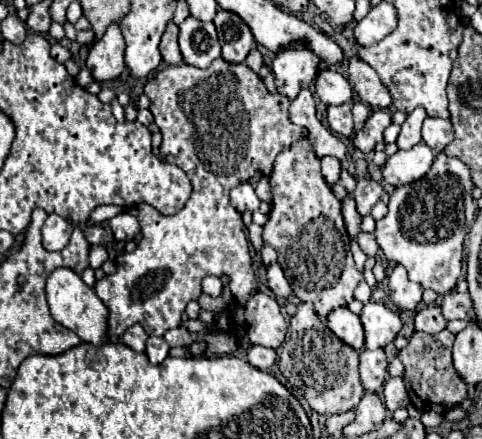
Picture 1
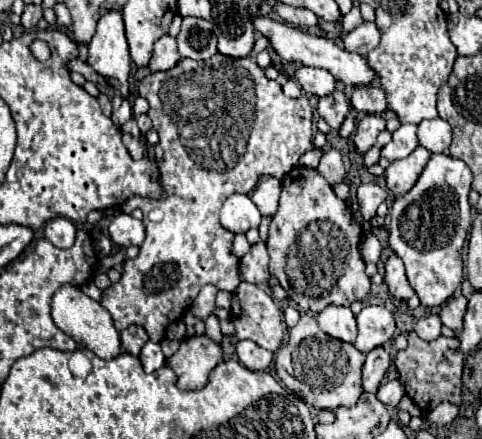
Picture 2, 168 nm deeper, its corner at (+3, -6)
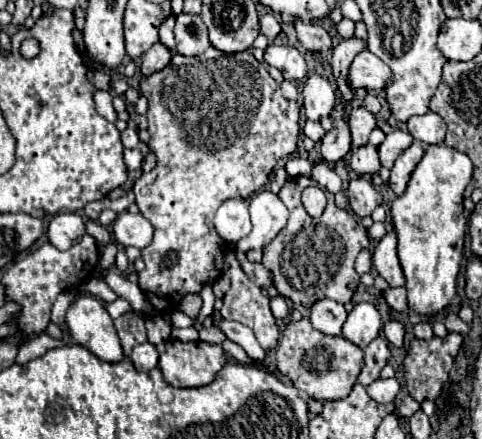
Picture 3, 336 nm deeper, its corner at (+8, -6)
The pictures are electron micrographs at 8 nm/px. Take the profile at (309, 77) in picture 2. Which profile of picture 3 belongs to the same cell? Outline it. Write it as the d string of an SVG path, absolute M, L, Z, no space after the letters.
M270 44L264 50L264 62L278 68L286 80L304 80L308 74L304 56L294 46Z

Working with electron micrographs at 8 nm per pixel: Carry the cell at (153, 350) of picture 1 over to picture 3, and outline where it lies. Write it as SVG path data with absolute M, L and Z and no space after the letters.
M150 342L136 344L130 354L130 360L134 362L138 372L150 372L152 368L158 366L158 350Z

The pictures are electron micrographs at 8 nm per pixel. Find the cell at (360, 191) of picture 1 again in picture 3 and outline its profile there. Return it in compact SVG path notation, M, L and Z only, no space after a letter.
M354 178L354 180L350 180L348 202L350 202L350 208L354 210L354 214L358 218L364 218L364 216L370 216L376 206L382 204L382 194L372 186L372 182L368 182L364 178Z

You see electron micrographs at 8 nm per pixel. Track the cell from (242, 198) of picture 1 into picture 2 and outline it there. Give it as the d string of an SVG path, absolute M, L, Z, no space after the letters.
M233 194L225 200L219 222L225 230L233 234L245 234L249 228L257 228L261 222L261 212L247 194Z

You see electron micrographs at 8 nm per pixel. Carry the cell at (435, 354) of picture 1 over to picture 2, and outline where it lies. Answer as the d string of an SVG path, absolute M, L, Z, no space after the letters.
M409 332L409 346L405 350L397 352L395 364L399 370L399 380L407 390L407 396L413 398L413 402L421 410L433 410L441 402L461 404L461 372L463 372L463 352L459 348L459 338L445 338L439 336L433 342L421 340L415 332Z

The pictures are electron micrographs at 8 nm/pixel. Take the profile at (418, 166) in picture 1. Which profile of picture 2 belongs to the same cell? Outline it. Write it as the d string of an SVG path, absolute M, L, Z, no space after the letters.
M417 146L407 158L391 162L391 166L385 170L387 188L395 196L409 192L413 188L413 184L417 182L421 170L429 162L429 158L431 158L431 152L427 148L423 148L423 146Z

